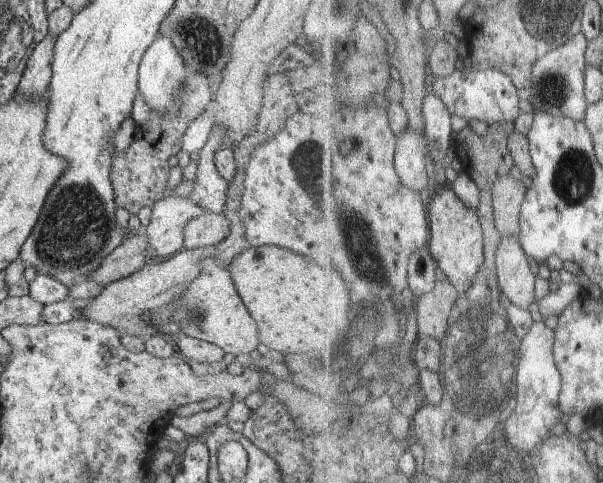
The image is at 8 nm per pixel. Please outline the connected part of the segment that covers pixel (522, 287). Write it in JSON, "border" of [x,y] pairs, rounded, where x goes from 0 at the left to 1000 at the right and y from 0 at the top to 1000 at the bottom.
{"border":[[[837,493],[828,516],[828,571],[834,605],[849,627],[879,640],[892,627],[892,569],[882,561],[882,532],[864,497]]]}

